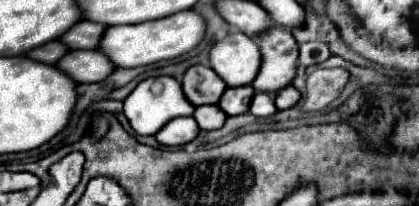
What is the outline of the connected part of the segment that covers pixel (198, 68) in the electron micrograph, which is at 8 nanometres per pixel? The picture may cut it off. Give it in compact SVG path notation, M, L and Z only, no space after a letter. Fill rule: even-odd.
M195 64L185 72L181 86L183 86L185 98L193 106L217 104L217 100L227 88L225 82L211 68L201 66L201 64Z

